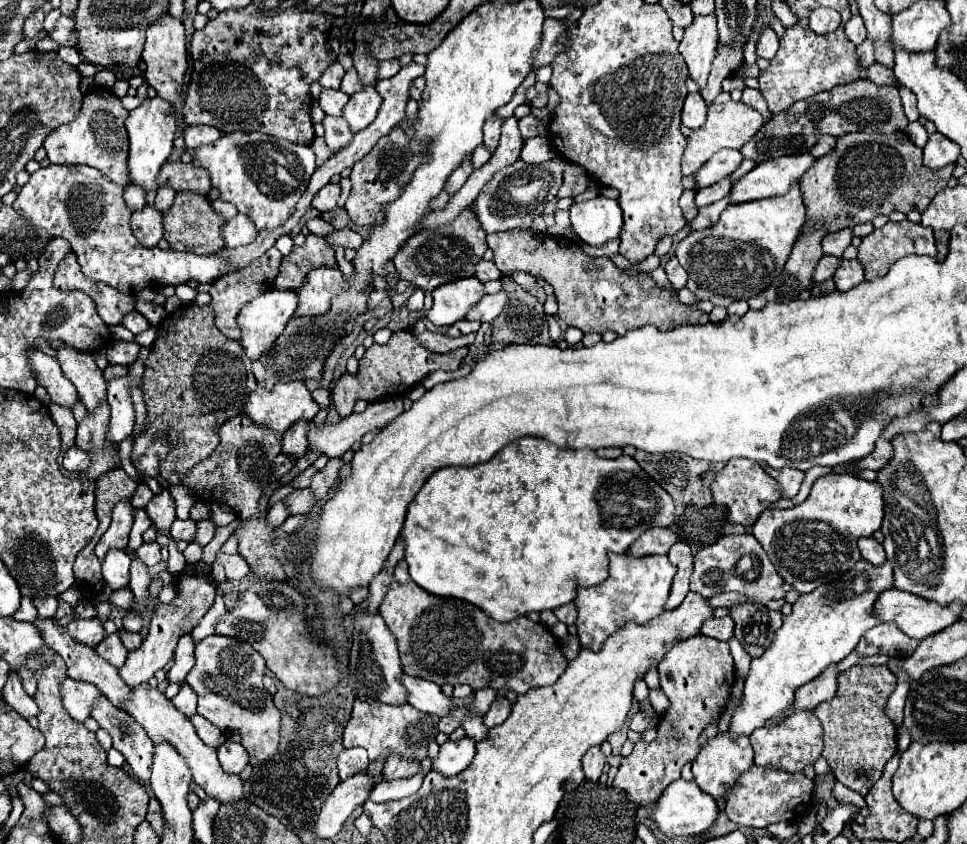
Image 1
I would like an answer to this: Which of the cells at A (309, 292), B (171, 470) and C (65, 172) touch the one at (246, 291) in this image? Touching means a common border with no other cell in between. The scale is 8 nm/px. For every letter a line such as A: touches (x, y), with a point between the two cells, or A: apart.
A: apart
B: touches (218, 328)
C: touches (219, 277)

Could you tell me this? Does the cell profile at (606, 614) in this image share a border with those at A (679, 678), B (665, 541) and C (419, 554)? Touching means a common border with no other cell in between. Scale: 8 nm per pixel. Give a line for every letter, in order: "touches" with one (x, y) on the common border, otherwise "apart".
A: apart
B: touches (644, 556)
C: touches (604, 580)

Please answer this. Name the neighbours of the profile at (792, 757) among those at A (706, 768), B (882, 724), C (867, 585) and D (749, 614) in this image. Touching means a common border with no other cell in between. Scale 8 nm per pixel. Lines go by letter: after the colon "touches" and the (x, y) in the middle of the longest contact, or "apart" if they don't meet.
A: touches (752, 748)
B: touches (822, 730)
C: touches (755, 729)
D: apart

